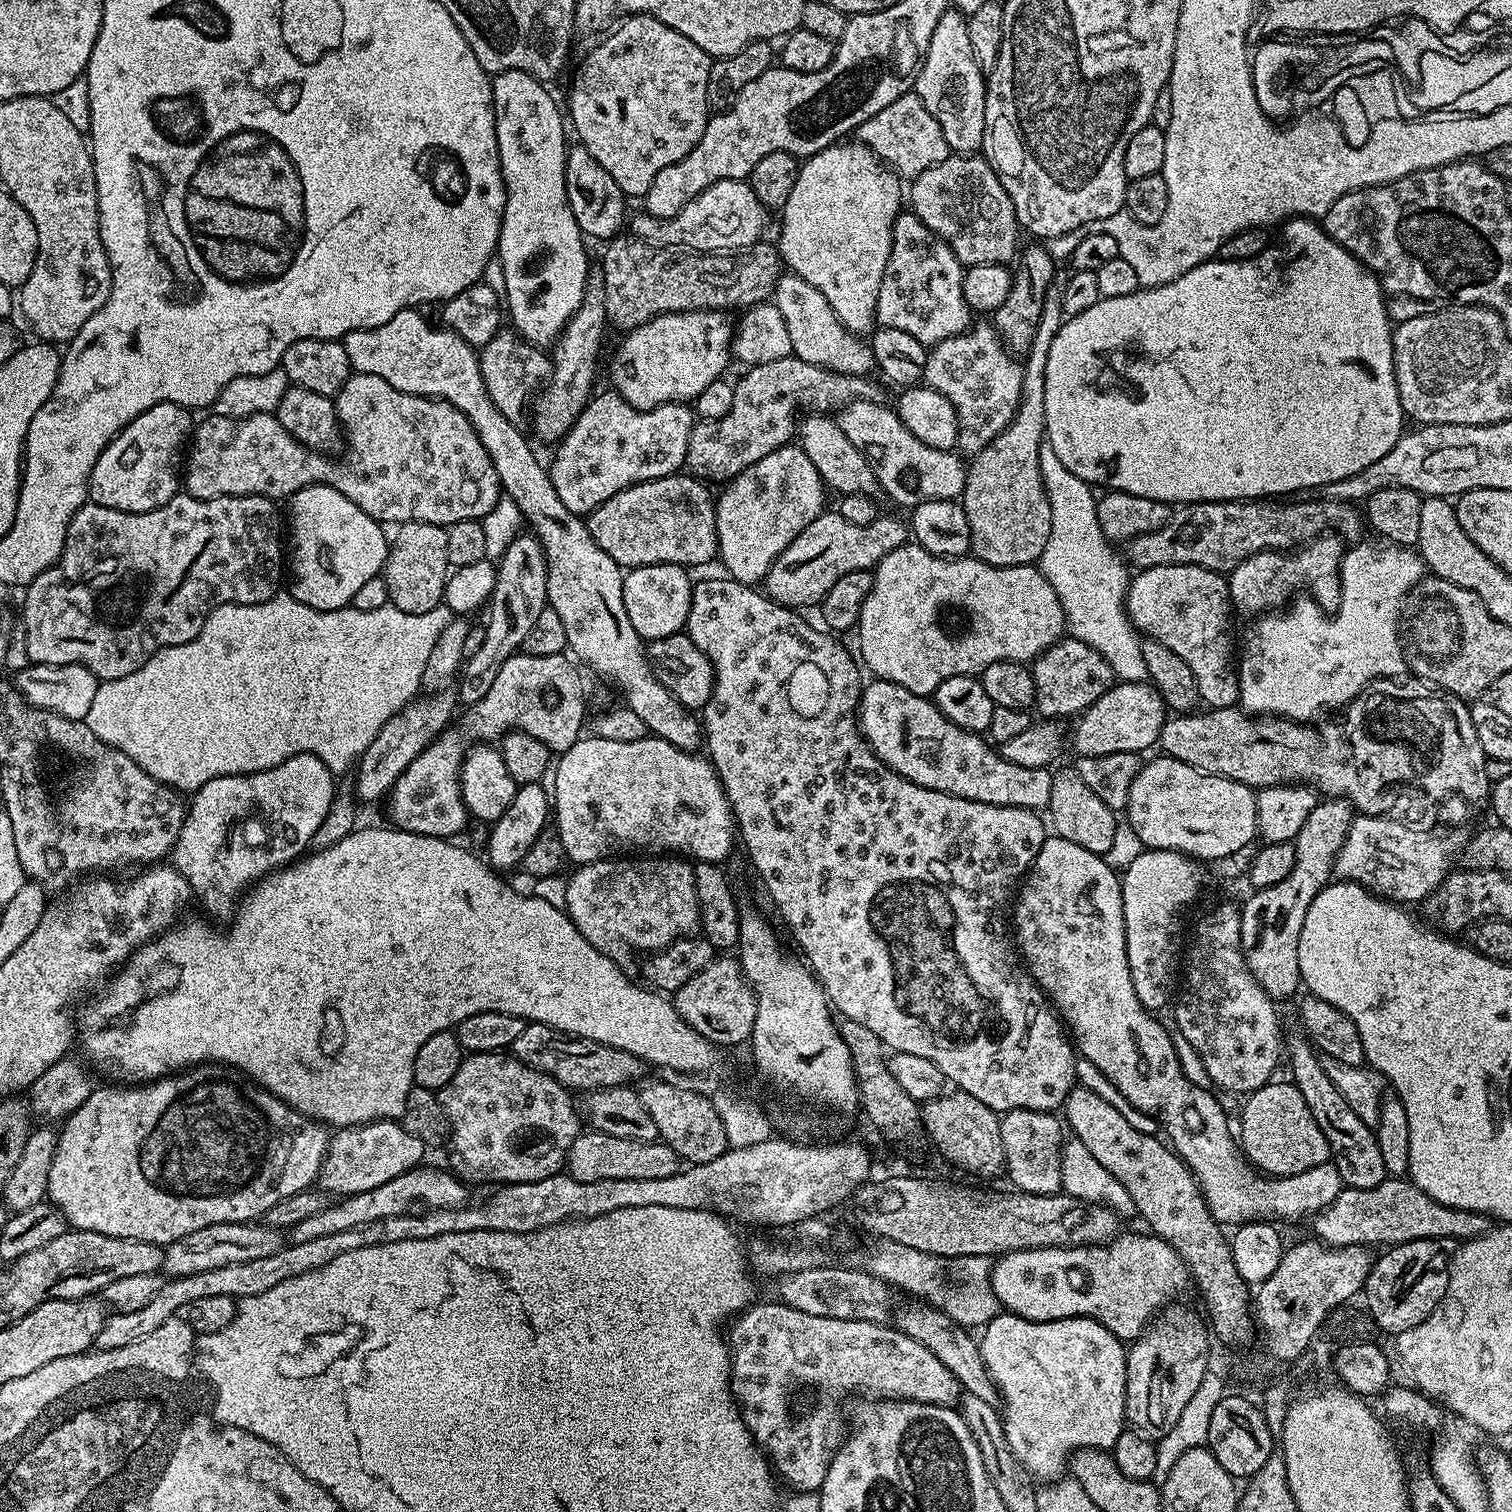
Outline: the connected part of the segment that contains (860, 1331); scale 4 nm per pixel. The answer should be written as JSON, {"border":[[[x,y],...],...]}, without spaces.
{"border":[[[756,1302],[745,1308],[731,1321],[731,1324],[733,1323],[732,1329],[727,1329],[726,1339],[732,1357],[732,1378],[730,1381],[732,1394],[739,1407],[740,1415],[743,1416],[744,1424],[748,1428],[753,1441],[759,1444],[766,1453],[775,1475],[783,1483],[785,1480],[792,1487],[789,1489],[796,1492],[815,1493],[822,1486],[822,1482],[826,1478],[828,1461],[832,1459],[833,1454],[832,1431],[835,1430],[836,1422],[840,1418],[840,1392],[865,1392],[866,1395],[872,1396],[871,1398],[881,1400],[913,1400],[923,1404],[959,1405],[962,1399],[962,1389],[960,1383],[954,1378],[954,1374],[950,1374],[950,1370],[946,1366],[942,1366],[942,1362],[938,1362],[938,1358],[934,1358],[934,1354],[930,1354],[930,1350],[926,1350],[926,1346],[922,1346],[922,1342],[914,1342],[914,1338],[910,1338],[899,1328],[889,1326],[884,1322],[858,1322],[857,1320],[822,1318],[814,1314],[802,1314],[802,1310],[794,1310],[786,1303],[775,1303],[759,1304],[759,1302]]]}

